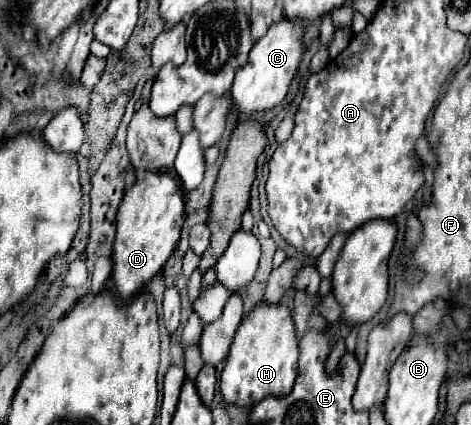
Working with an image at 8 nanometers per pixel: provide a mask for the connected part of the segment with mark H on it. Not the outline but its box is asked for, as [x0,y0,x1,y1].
[220,301,300,407]

